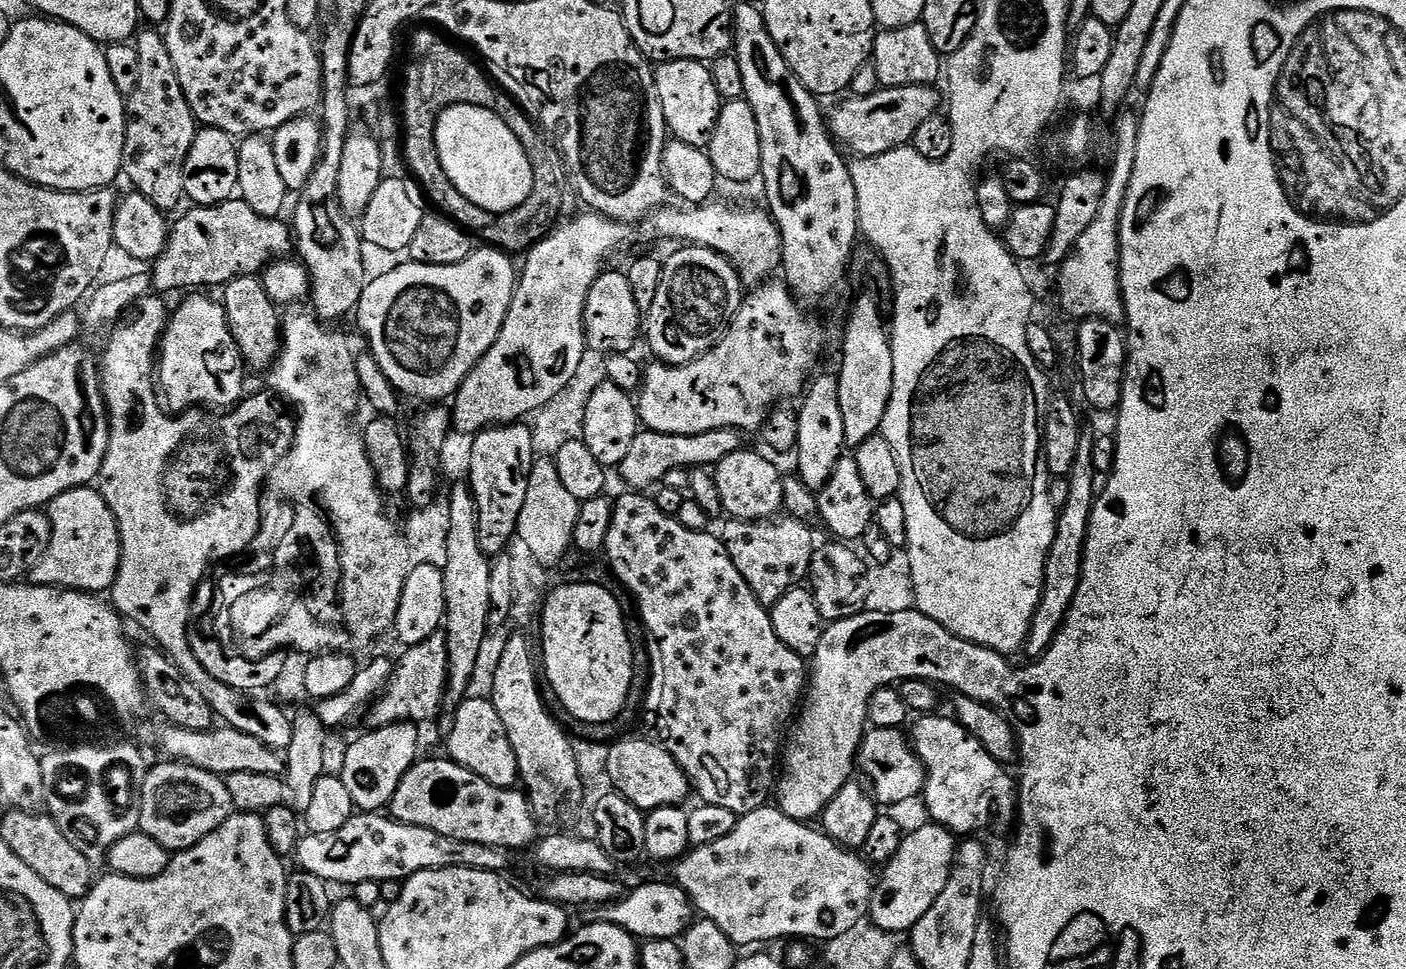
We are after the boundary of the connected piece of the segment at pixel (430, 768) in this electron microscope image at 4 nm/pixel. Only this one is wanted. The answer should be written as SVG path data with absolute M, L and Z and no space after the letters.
M447 758L417 759L412 768L406 770L402 782L398 782L398 790L394 790L390 815L403 824L422 826L434 830L434 834L458 838L458 842L478 842L478 846L519 850L527 849L538 839L537 817L523 791L494 786Z

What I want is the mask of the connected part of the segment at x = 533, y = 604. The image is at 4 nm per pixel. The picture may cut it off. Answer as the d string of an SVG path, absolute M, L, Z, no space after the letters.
M517 534L513 536L509 542L506 555L510 558L511 565L511 583L512 583L512 606L511 606L511 621L515 622L522 628L523 635L527 638L527 645L529 647L530 663L533 664L533 671L536 685L540 688L540 700L544 704L544 708L561 727L569 730L569 733L577 740L582 740L586 744L608 744L611 739L608 736L592 736L592 732L600 732L600 724L592 724L576 720L569 714L567 710L562 708L561 699L554 693L550 686L549 676L545 672L545 656L544 656L544 639L541 634L540 614L543 612L543 600L547 595L550 583L546 572L547 567L539 563L535 555L528 549L526 540L523 535Z

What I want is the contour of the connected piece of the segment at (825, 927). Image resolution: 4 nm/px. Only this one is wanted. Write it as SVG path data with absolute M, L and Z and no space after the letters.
M765 806L754 810L750 814L739 817L734 830L730 830L730 834L726 834L726 838L718 838L718 842L710 842L710 846L692 848L685 852L679 860L675 861L675 883L679 884L680 889L692 899L693 909L703 919L712 920L714 926L718 926L718 930L722 930L722 934L726 934L726 938L730 938L730 942L734 945L764 944L767 940L784 940L783 942L788 942L793 938L799 938L804 942L811 942L810 940L827 942L837 938L846 930L853 929L861 919L868 916L868 907L872 901L872 892L876 889L877 877L874 875L873 865L869 864L863 855L842 847L836 841L831 840L819 827L812 827L816 826L803 820L790 818L776 806Z

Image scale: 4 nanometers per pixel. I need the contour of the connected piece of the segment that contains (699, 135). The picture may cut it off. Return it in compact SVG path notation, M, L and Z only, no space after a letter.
M665 60L655 69L655 74L658 102L662 102L669 133L690 146L707 149L722 103L711 67L699 60Z

